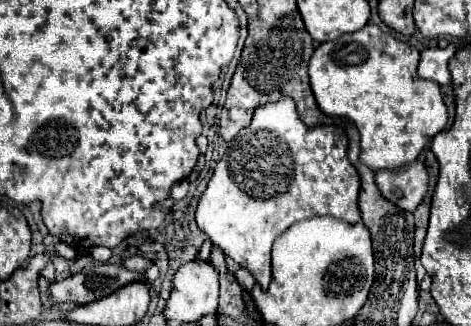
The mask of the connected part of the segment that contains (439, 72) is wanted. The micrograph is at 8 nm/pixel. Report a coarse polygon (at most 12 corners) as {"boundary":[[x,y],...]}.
{"boundary":[[455,45],[423,49],[417,75],[439,85],[451,81]]}

